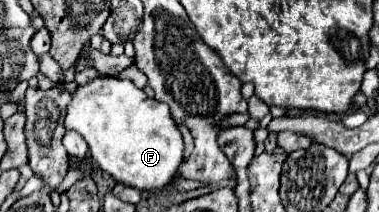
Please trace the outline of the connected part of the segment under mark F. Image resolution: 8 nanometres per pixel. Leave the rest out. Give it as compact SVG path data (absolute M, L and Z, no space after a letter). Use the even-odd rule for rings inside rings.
M105 75L79 87L67 107L65 127L75 129L87 141L89 153L101 171L139 191L155 193L165 189L183 163L183 137L169 107L149 99L131 81Z

